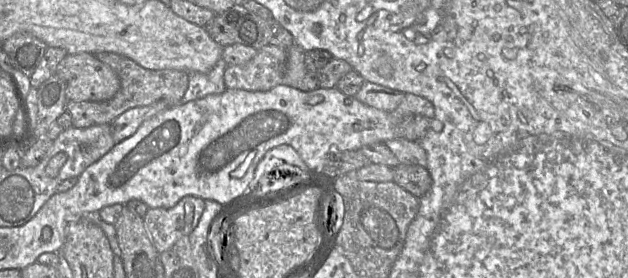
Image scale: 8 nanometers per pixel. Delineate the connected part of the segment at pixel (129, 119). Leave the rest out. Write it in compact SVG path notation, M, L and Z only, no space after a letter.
M165 101L148 106L135 107L118 116L111 124L111 135L115 144L132 136L141 124L170 107Z

